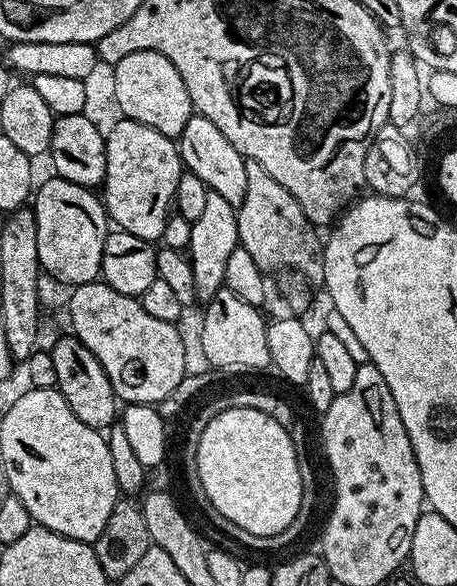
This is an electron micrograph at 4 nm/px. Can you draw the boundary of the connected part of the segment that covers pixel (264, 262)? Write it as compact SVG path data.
M247 160L245 171L245 198L237 209L239 245L245 248L245 252L249 252L249 256L253 256L253 264L257 264L257 268L261 268L264 272L296 270L297 273L304 274L299 276L308 283L309 281L322 283L320 231L311 225L305 212L301 212L301 204L293 200L293 192L277 184L277 180L273 180L273 176L269 176L269 172L261 168L261 164Z

